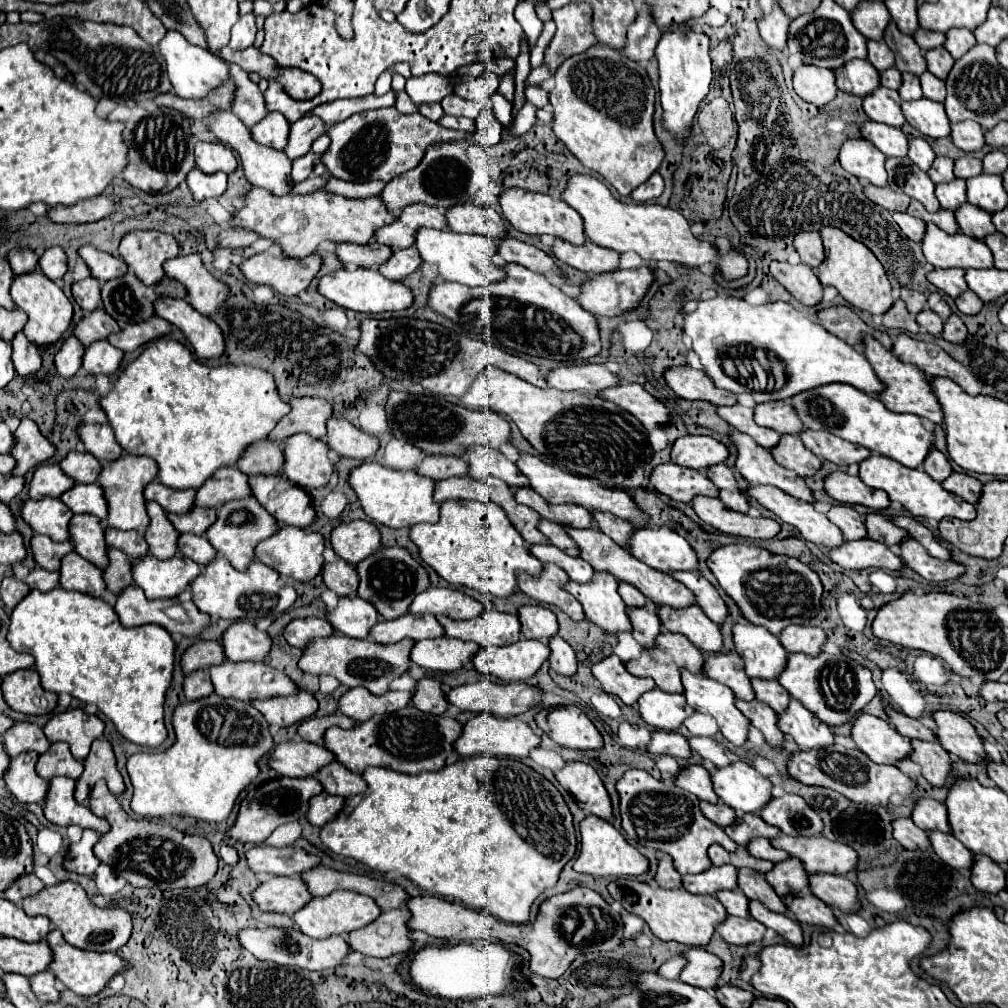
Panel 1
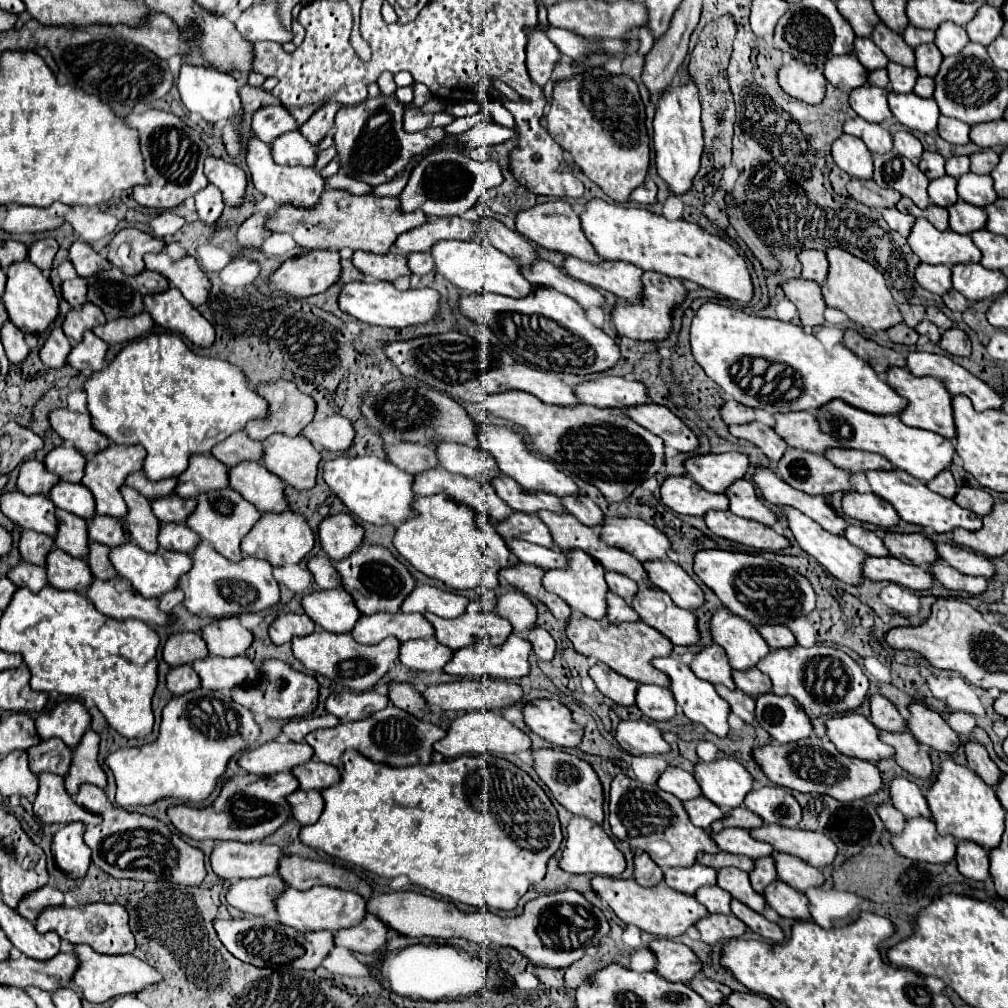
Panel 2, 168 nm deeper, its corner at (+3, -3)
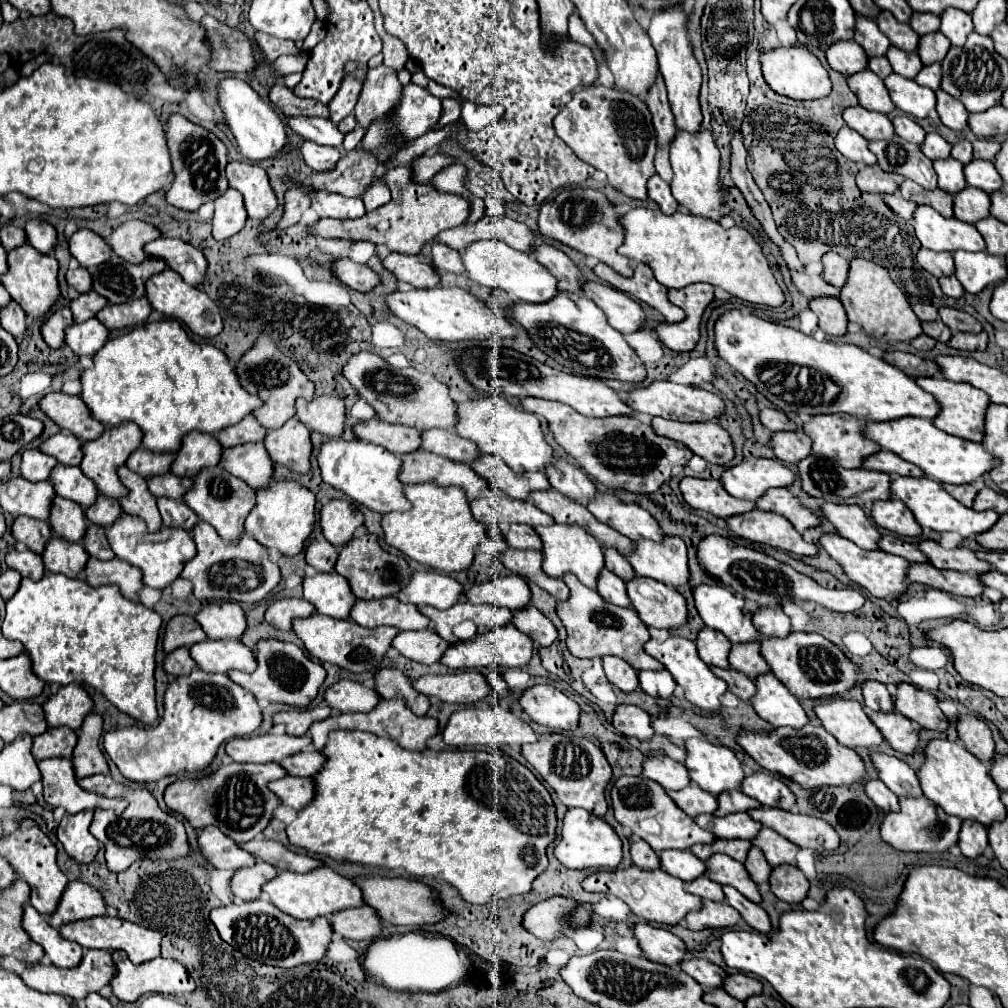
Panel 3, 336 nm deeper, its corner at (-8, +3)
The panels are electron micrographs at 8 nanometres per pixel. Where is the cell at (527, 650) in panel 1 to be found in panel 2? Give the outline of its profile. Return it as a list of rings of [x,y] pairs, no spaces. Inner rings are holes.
[[[511,633],[505,643],[501,645],[489,645],[489,643],[473,643],[471,647],[457,649],[453,653],[453,659],[447,663],[443,669],[449,675],[459,675],[459,677],[497,677],[497,679],[517,679],[525,677],[529,673],[529,657],[531,653],[531,643],[523,637],[517,637]]]

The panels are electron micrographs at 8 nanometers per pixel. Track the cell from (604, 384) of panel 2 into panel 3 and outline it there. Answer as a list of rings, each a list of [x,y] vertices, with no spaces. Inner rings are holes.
[[[652,381],[646,387],[634,387],[626,393],[624,401],[628,403],[628,407],[632,411],[638,413],[646,413],[646,415],[660,415],[664,419],[674,419],[674,421],[702,421],[702,419],[714,419],[724,411],[724,401],[714,395],[708,393],[700,387],[692,387],[692,385],[678,385],[672,381]]]

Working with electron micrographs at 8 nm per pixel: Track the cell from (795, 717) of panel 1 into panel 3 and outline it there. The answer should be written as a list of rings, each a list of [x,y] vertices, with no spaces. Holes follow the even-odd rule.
[[[760,675],[754,679],[754,683],[758,693],[750,703],[754,705],[756,713],[772,727],[802,729],[810,721],[798,697],[794,697],[788,687],[774,675]]]

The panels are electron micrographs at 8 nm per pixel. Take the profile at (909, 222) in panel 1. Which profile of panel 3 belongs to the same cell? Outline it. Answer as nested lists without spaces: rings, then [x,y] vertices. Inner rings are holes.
[[[886,195],[884,201],[886,201],[886,205],[888,205],[896,215],[900,215],[902,219],[906,219],[906,221],[912,221],[912,219],[914,219],[914,211],[916,211],[916,207],[918,207],[916,203],[906,201],[906,199],[898,197],[898,195]]]

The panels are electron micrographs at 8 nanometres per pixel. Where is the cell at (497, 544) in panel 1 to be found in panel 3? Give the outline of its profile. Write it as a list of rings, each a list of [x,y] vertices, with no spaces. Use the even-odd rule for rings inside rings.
[[[420,483],[420,485],[406,485],[404,493],[406,493],[406,499],[412,503],[412,509],[406,513],[384,515],[382,527],[384,527],[386,543],[394,545],[396,549],[400,549],[410,559],[414,559],[426,567],[444,571],[444,573],[468,569],[474,561],[476,547],[488,537],[488,527],[476,523],[476,519],[470,513],[468,499],[466,499],[464,491],[458,487],[440,487],[440,485],[432,485],[432,483]]]

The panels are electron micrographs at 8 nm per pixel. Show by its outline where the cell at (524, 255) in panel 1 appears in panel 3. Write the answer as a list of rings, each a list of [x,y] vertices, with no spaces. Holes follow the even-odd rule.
[[[584,281],[582,287],[584,287],[582,295],[586,299],[592,299],[604,311],[608,323],[614,329],[618,329],[620,333],[632,333],[642,327],[642,321],[646,315],[642,307],[634,299],[630,299],[626,293],[596,281]]]

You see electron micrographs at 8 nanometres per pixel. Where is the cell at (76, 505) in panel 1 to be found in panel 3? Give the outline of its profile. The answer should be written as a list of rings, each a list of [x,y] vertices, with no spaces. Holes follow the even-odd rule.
[[[56,465],[50,481],[54,485],[54,491],[70,501],[76,501],[84,509],[92,507],[92,503],[98,499],[98,489],[92,479],[88,479],[80,467],[68,467],[68,465]]]

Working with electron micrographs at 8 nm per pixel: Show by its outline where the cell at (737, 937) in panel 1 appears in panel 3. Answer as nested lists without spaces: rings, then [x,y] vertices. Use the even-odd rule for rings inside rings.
[[[704,901],[700,911],[688,913],[686,927],[692,931],[700,929],[724,929],[724,927],[734,927],[742,921],[742,915],[732,909],[728,903],[712,903]]]

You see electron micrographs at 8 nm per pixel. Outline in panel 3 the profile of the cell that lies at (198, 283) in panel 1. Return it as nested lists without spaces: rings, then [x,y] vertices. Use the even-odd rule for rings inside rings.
[[[160,237],[144,245],[144,251],[148,257],[162,259],[170,269],[180,273],[188,285],[200,287],[202,281],[206,279],[206,271],[208,271],[206,257],[202,255],[200,249],[192,247],[182,239]]]

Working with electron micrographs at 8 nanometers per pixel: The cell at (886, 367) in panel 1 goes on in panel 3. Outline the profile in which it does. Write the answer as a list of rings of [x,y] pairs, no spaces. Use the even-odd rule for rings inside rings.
[[[918,377],[914,379],[924,391],[932,393],[934,399],[938,401],[940,405],[940,411],[938,415],[932,419],[932,423],[950,433],[950,435],[956,435],[956,437],[962,437],[962,439],[968,439],[968,441],[982,441],[982,435],[984,435],[984,409],[988,407],[990,399],[988,395],[984,395],[980,389],[974,389],[970,383],[956,383],[956,381],[948,381],[944,377]]]

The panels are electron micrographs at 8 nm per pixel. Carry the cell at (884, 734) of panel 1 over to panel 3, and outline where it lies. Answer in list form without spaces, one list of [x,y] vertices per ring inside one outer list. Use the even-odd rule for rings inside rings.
[[[834,699],[814,707],[824,729],[846,747],[878,747],[884,743],[880,729],[864,713],[858,701]]]

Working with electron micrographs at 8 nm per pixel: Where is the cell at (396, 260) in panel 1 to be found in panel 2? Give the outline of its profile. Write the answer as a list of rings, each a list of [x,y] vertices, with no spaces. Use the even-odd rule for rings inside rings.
[[[411,253],[409,255],[409,267],[415,275],[425,275],[425,273],[433,271],[435,263],[433,263],[431,253]]]

